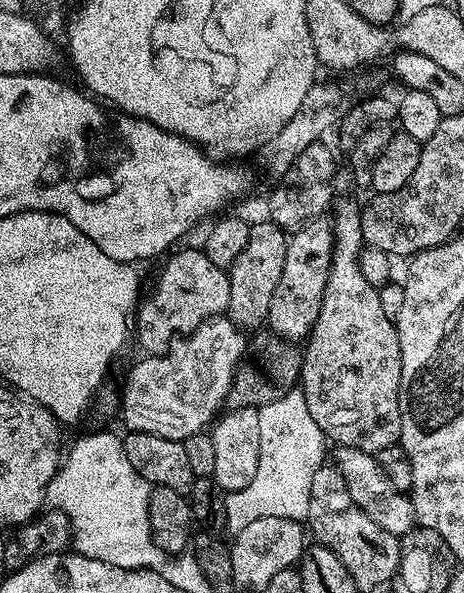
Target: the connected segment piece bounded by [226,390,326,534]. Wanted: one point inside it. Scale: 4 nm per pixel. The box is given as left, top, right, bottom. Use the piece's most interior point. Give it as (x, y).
(291, 451)

